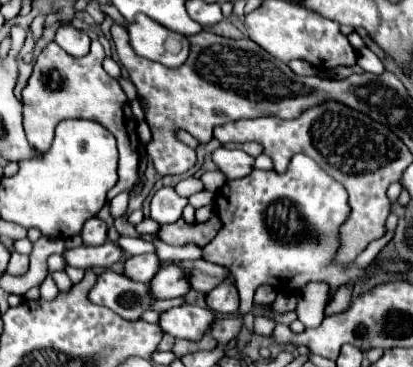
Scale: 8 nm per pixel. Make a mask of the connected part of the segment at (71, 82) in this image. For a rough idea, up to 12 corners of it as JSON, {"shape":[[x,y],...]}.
{"shape":[[49,43],[23,89],[23,123],[47,151],[63,119],[99,121],[117,139],[113,199],[137,181],[127,95],[91,43],[77,59]]}

